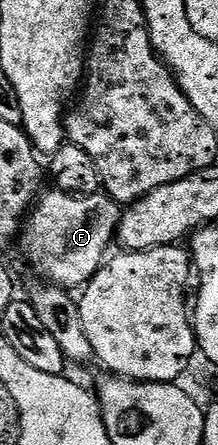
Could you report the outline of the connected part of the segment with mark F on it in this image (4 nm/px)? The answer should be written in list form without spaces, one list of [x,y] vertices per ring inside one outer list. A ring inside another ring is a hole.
[[[52,187],[39,194],[26,220],[22,225],[22,232],[18,237],[18,246],[24,252],[26,260],[32,264],[32,269],[40,277],[45,277],[47,284],[59,287],[65,291],[79,290],[88,284],[88,280],[100,270],[109,256],[108,244],[113,244],[116,229],[120,226],[121,206],[103,192],[92,193],[88,197],[78,197],[74,193],[64,193]]]

